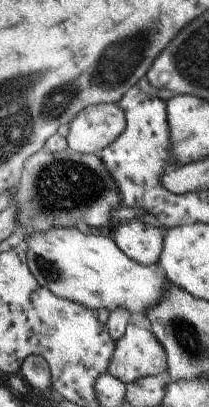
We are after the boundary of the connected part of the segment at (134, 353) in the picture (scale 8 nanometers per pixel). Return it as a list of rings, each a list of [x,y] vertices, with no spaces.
[[[128,322],[126,331],[114,344],[107,373],[126,386],[144,376],[164,375],[166,370],[166,356],[164,356],[164,350],[156,341],[156,338],[146,328],[134,326],[134,324]]]

